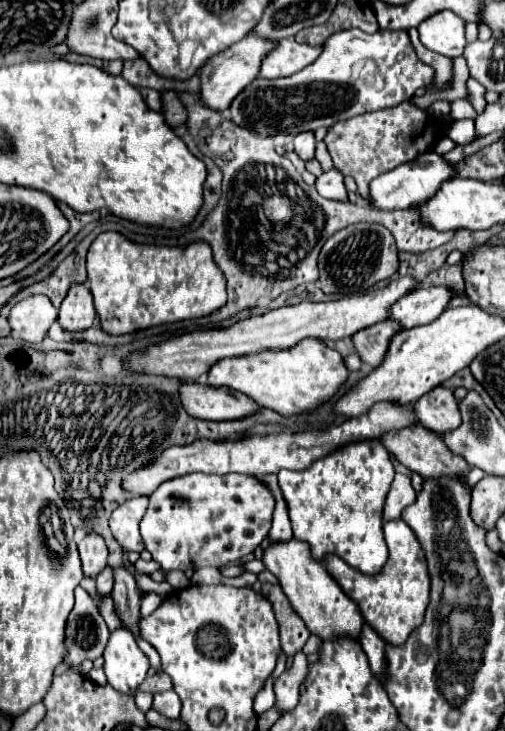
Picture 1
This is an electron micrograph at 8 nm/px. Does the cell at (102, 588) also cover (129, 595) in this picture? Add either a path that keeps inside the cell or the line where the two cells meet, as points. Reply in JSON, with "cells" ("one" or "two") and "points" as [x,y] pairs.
{"cells":"two","points":[[109,567],[112,571],[112,576],[114,579],[114,585],[110,595]]}

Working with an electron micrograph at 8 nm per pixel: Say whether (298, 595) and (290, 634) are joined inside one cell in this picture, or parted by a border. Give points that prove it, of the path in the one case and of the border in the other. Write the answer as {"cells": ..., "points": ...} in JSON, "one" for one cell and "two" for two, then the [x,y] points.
{"cells":"two","points":[[280,585],[292,608],[303,619],[304,624],[308,627],[308,632],[312,634]]}

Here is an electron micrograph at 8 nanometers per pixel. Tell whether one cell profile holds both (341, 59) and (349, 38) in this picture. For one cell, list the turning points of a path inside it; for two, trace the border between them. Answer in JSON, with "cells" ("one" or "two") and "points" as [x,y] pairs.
{"cells":"one","points":[[339,47]]}

